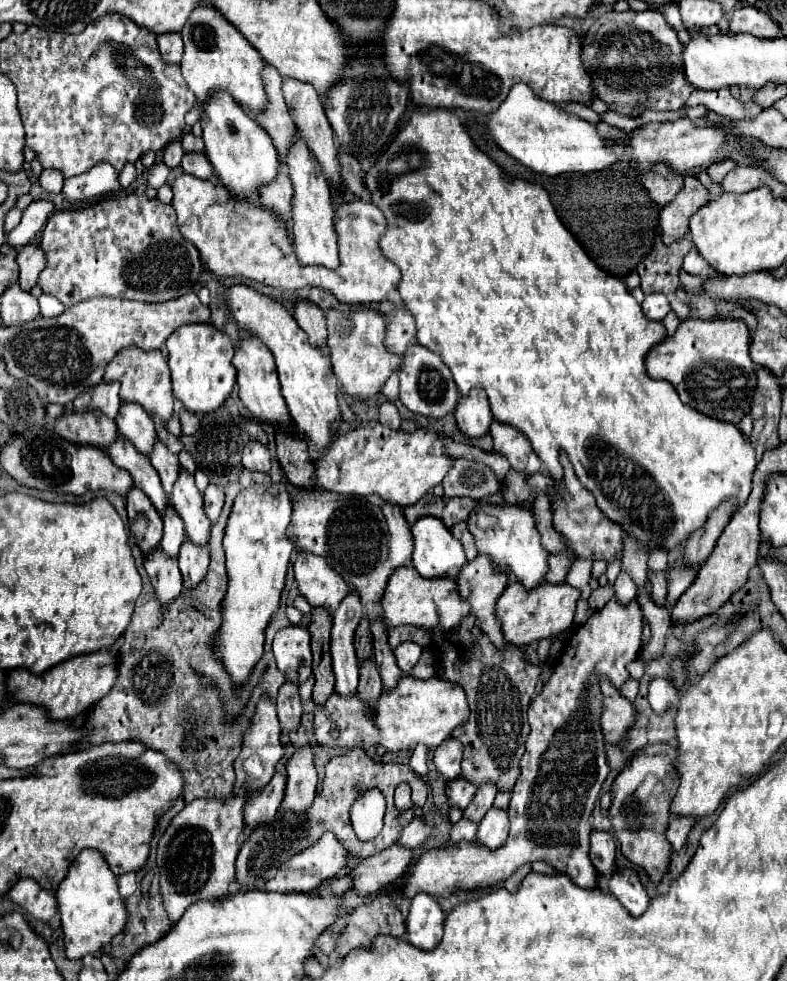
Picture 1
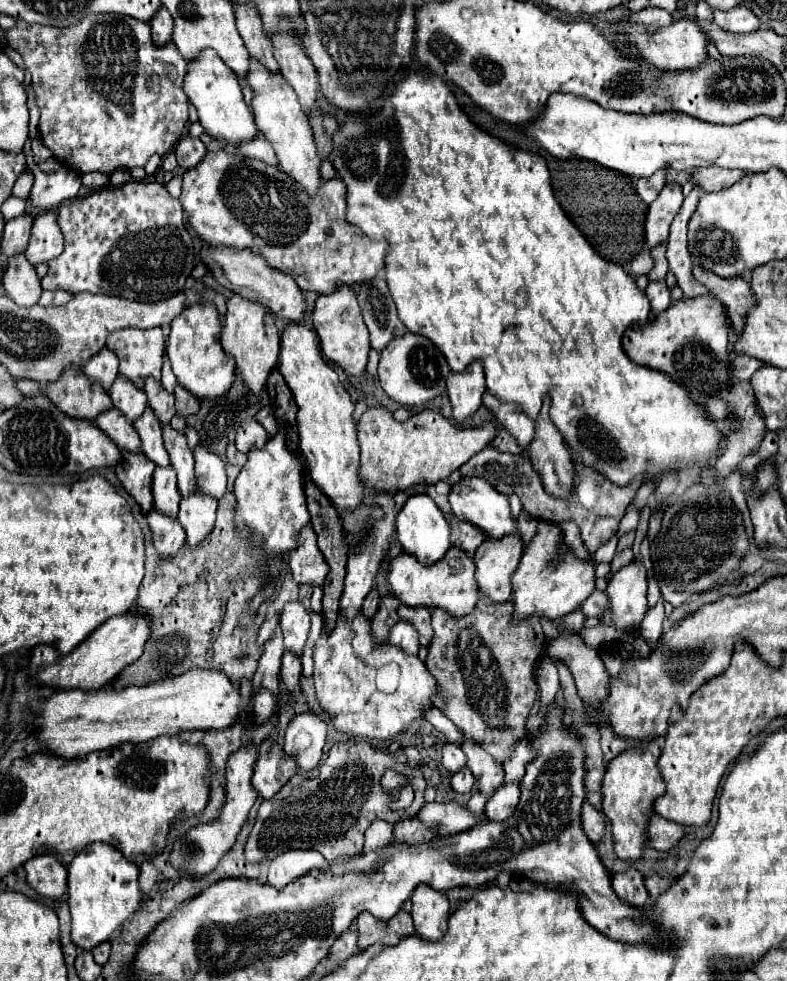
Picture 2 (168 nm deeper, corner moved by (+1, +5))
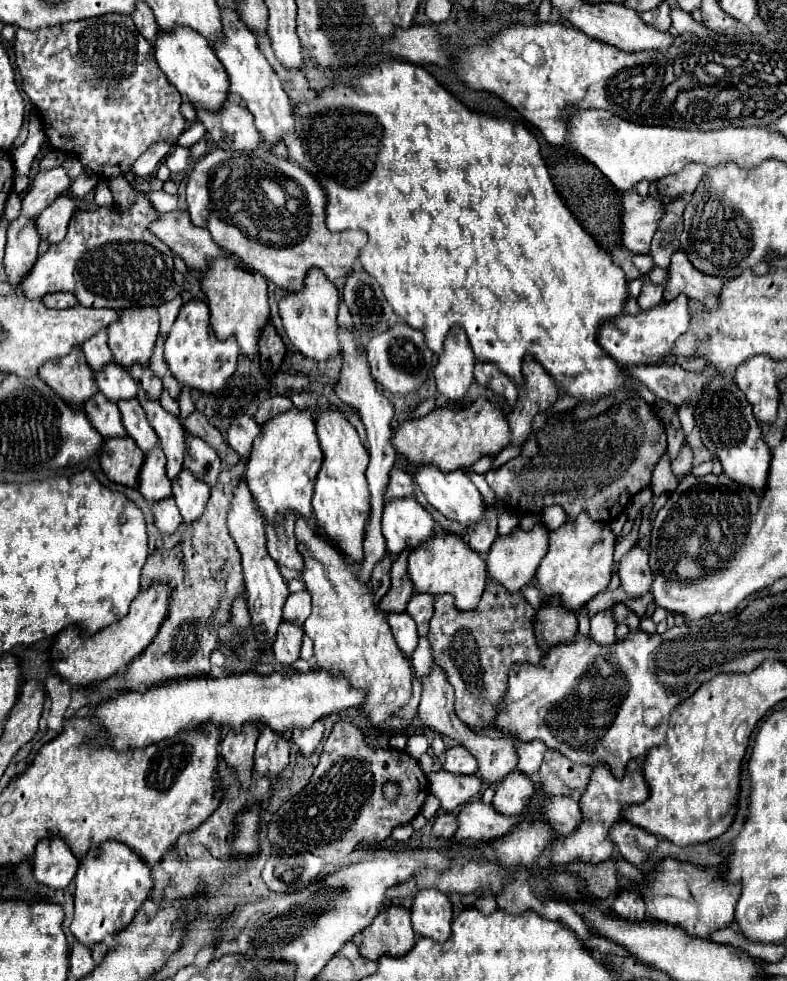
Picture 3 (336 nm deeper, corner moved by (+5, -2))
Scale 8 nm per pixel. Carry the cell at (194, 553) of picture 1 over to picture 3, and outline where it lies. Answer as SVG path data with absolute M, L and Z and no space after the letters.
M182 468L176 480L172 480L172 494L176 498L176 506L180 508L184 524L190 524L192 520L198 520L204 512L210 496L210 486L192 476L188 468Z

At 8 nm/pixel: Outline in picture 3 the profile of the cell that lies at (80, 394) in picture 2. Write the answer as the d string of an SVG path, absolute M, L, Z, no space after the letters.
M80 346L72 348L68 356L44 362L40 366L40 378L74 408L80 408L98 392L94 372L84 360Z

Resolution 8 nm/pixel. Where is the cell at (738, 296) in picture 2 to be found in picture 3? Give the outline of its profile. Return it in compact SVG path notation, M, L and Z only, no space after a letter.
M676 250L670 260L668 280L664 286L664 300L674 300L678 294L702 302L706 308L716 308L722 280L696 270L684 250Z

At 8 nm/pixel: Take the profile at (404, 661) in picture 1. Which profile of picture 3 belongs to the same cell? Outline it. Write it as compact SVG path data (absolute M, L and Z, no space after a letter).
M408 612L388 614L388 622L390 622L390 628L396 638L398 648L406 654L412 654L418 644L418 632L416 632L416 624L414 624L412 616Z

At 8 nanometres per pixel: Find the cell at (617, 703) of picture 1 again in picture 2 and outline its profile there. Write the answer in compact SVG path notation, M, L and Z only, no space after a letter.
M560 631L560 637L548 645L548 655L552 659L562 659L570 667L584 705L600 709L610 695L610 675L598 649L586 647L576 633Z

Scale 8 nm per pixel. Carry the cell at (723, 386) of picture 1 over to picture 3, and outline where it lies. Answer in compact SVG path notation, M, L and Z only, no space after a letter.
M678 296L676 300L662 302L648 312L638 312L636 316L622 314L606 320L598 330L598 344L608 356L612 356L620 364L656 364L670 354L678 336L688 330L688 322L688 298Z

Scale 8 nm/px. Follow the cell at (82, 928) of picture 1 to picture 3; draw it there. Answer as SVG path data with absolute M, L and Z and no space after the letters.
M110 840L94 850L96 852L90 852L86 858L80 860L74 878L76 912L70 928L76 940L84 946L94 946L102 942L108 934L120 932L120 928L124 928L124 924L132 920L132 916L144 904L144 900L150 896L152 890L150 868L126 844Z

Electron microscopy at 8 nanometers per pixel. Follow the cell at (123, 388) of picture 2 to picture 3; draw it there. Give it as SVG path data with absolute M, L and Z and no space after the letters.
M114 360L106 364L106 368L102 368L100 372L94 372L94 378L104 396L114 402L134 398L138 392L138 386L132 380L130 372L126 368L120 368L120 364L116 364Z

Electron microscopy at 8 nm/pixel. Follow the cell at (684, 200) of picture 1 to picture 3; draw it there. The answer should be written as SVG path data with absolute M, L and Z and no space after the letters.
M630 188L628 192L622 192L622 216L620 216L620 230L622 230L622 246L628 248L630 252L634 254L648 254L648 248L650 248L650 240L658 228L658 220L660 216L664 214L662 212L662 202L652 198L652 196L646 196L646 198L640 198L640 194Z

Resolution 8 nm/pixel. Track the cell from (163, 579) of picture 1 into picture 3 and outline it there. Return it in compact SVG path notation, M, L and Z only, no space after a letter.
M170 496L168 500L158 500L156 504L152 504L152 512L154 512L156 526L164 534L176 532L176 528L182 524L182 516L180 516L180 510L176 508L174 496Z

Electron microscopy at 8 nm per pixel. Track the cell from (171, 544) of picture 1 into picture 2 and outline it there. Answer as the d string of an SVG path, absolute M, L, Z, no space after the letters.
M172 467L168 469L154 469L152 477L152 495L154 495L154 509L170 519L178 517L180 493L176 485L176 473Z

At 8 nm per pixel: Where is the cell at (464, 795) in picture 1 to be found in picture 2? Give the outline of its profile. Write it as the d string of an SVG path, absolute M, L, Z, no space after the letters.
M462 767L460 771L456 771L452 775L452 789L456 793L468 793L468 791L472 791L472 787L474 787L474 777L468 767Z

